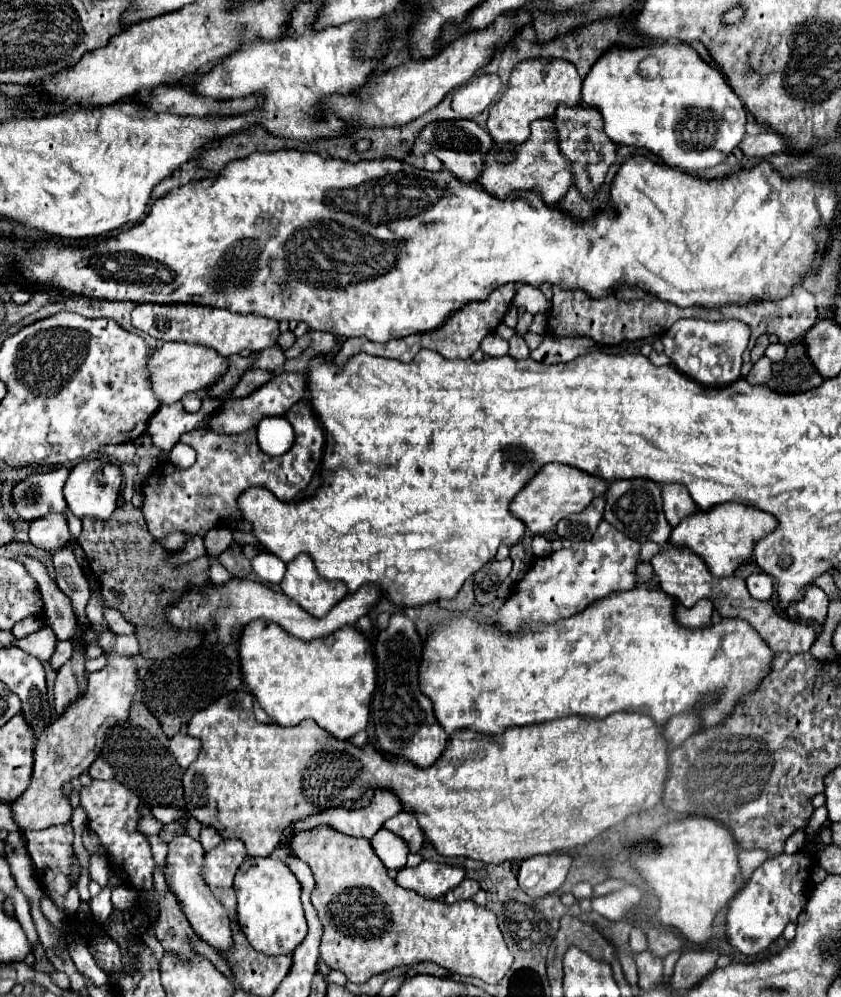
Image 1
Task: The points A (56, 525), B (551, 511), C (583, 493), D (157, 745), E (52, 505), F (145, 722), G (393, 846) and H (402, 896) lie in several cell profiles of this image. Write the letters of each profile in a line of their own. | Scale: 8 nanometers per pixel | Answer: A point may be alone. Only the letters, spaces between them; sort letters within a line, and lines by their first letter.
A
B C
D F
E
G
H

